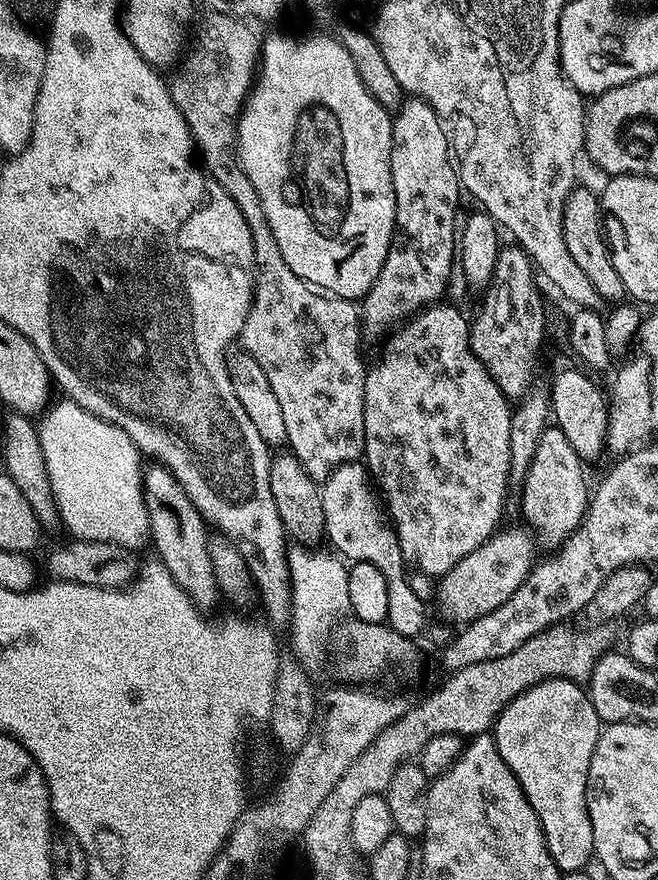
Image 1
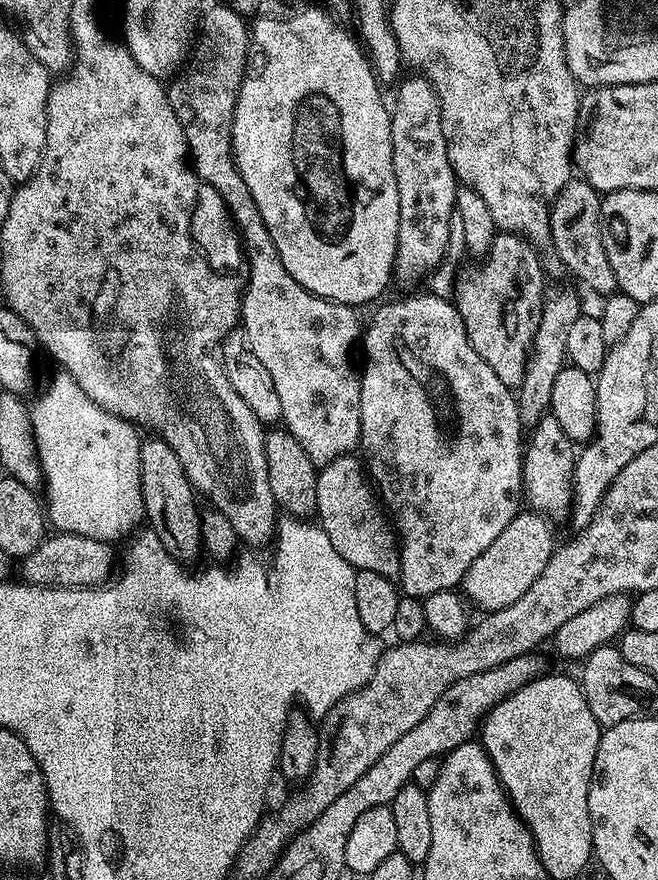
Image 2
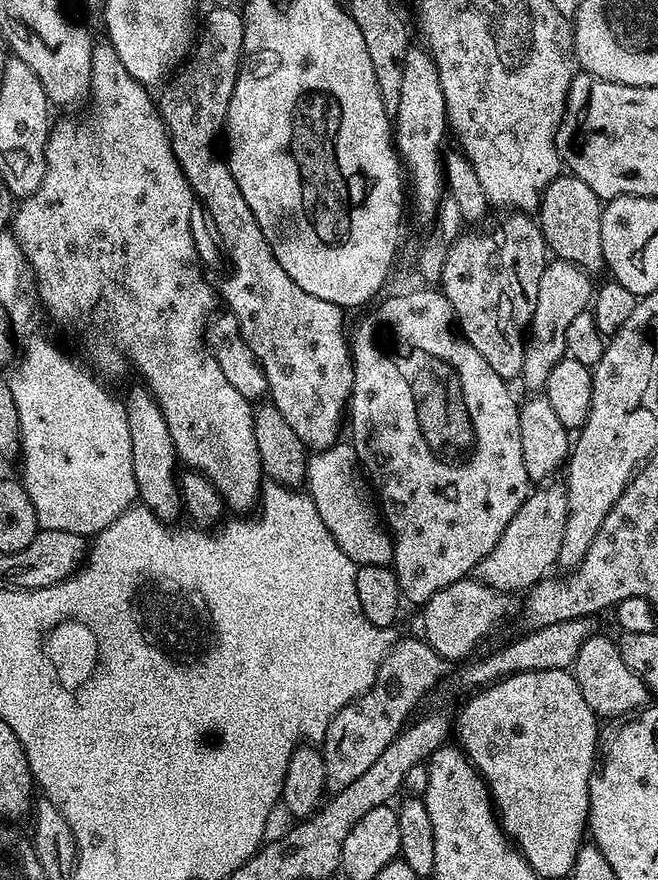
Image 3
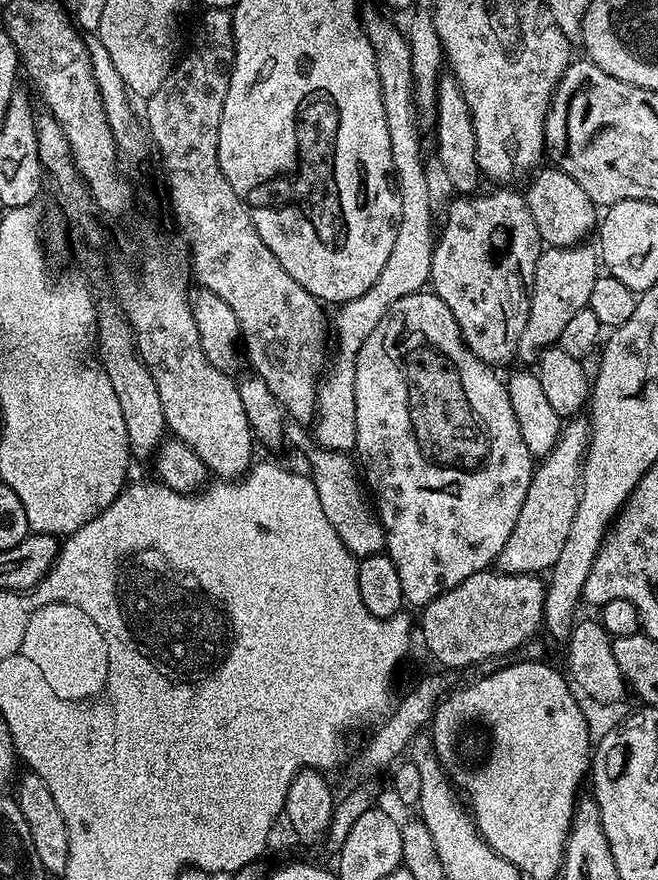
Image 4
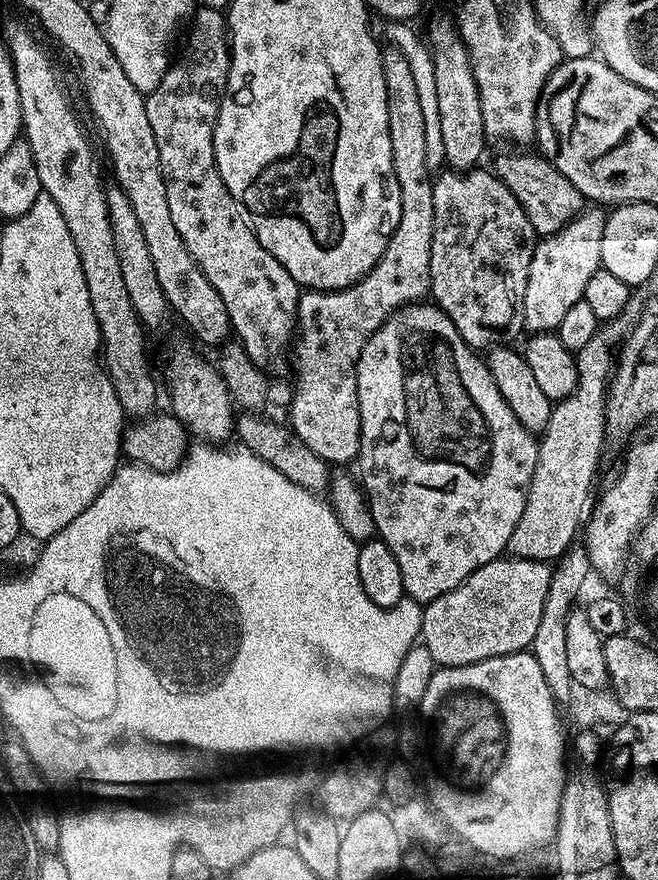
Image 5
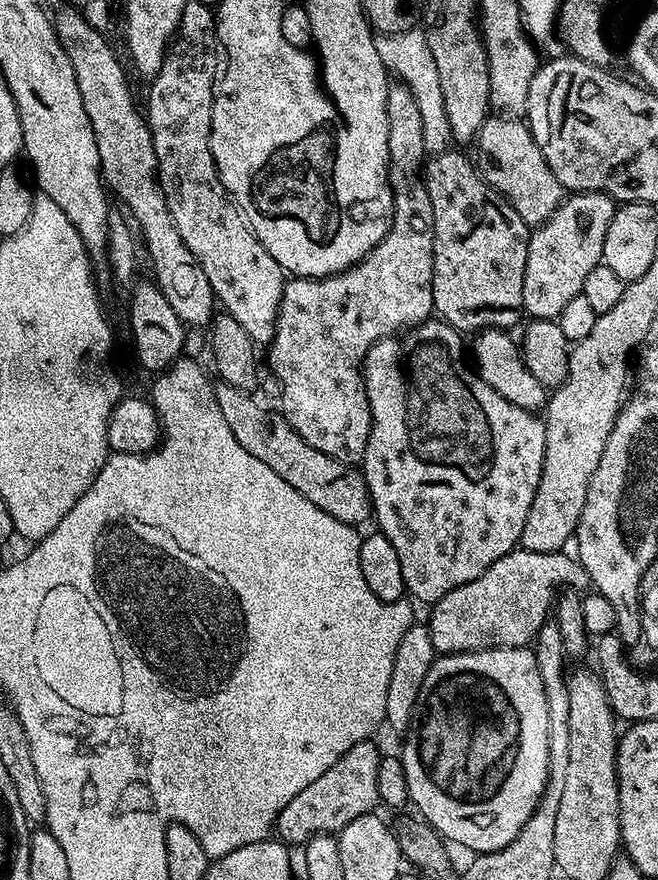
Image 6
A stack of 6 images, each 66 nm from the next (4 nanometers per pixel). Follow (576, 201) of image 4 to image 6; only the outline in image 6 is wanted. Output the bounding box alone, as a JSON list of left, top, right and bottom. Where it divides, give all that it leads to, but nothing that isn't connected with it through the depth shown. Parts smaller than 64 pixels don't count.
[474,115,566,226]

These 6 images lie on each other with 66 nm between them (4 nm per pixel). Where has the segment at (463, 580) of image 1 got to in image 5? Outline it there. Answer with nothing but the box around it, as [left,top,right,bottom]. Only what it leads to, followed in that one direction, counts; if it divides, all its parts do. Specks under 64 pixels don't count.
[507,298,642,562]

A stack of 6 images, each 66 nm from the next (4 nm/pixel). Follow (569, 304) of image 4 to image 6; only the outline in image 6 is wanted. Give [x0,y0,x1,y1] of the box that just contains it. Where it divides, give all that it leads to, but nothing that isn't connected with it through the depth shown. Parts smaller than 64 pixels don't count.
[522,192,617,320]

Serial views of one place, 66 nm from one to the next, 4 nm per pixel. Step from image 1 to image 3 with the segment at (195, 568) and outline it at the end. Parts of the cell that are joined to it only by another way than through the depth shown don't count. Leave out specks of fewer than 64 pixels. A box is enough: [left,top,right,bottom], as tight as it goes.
[122,383,181,522]

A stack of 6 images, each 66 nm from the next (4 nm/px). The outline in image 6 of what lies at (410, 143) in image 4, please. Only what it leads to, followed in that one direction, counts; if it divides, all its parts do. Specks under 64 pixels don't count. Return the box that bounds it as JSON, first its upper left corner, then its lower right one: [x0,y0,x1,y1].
[267,82,434,466]

